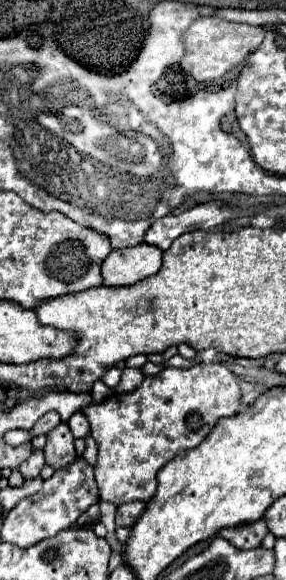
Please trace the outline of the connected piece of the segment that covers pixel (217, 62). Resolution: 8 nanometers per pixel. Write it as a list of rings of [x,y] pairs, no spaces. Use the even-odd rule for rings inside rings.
[[[202,17],[190,25],[190,29],[184,33],[186,39],[186,55],[180,61],[180,67],[198,83],[214,81],[224,77],[230,69],[236,69],[246,61],[246,57],[262,43],[266,31],[260,31],[260,27],[244,25],[244,23],[232,23],[218,17]]]

